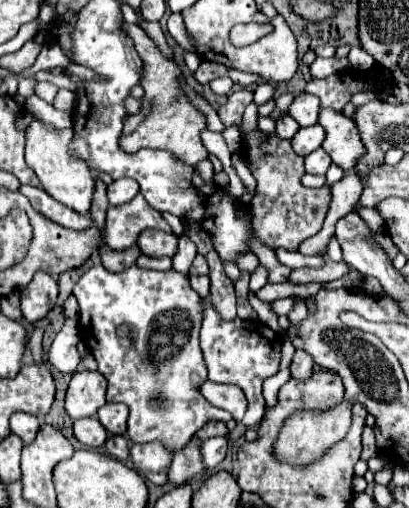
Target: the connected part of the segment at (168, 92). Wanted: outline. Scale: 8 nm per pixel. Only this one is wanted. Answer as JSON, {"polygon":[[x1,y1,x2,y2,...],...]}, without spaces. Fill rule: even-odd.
{"polygon":[[125,25,125,31,133,37,135,49,145,63,141,79,141,87,145,89,145,99,143,99,143,111,125,119,121,147,127,153,135,153,141,147,165,149,177,155,181,161,197,165,199,161,207,159,207,149,201,143,201,131,207,127,207,117,189,101,189,97,181,89,183,69,173,59,165,59,165,55,157,51,157,45,153,45,153,39,149,39,149,35,141,31,141,27]]}

